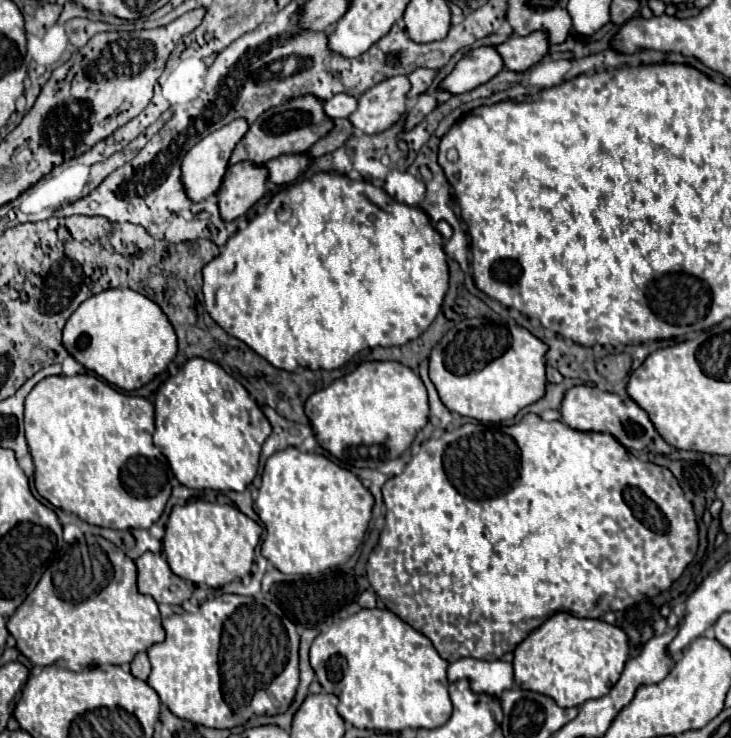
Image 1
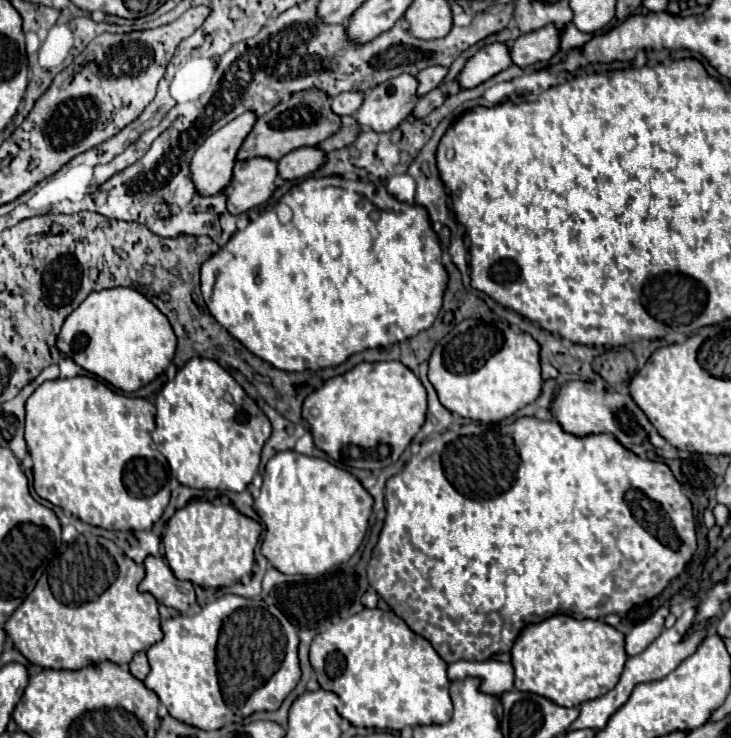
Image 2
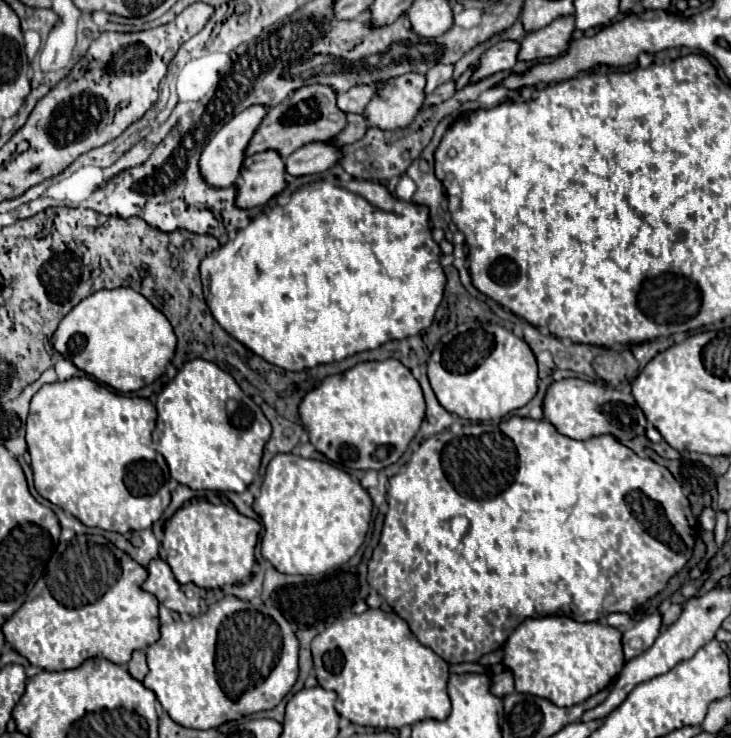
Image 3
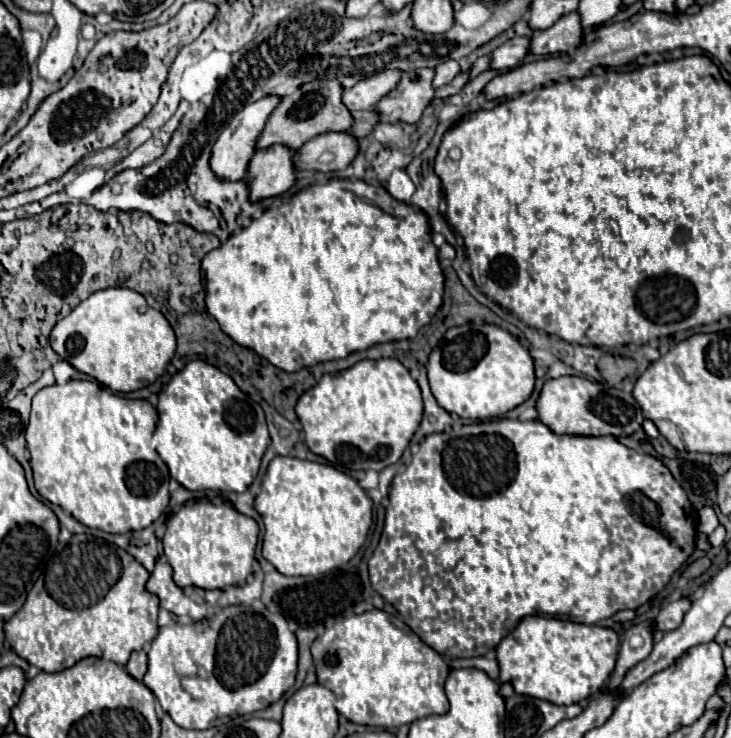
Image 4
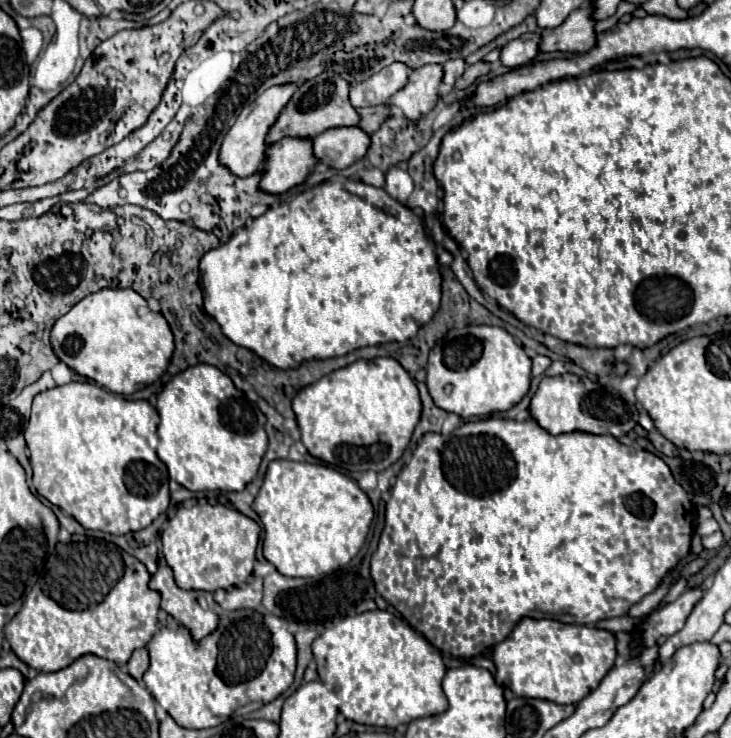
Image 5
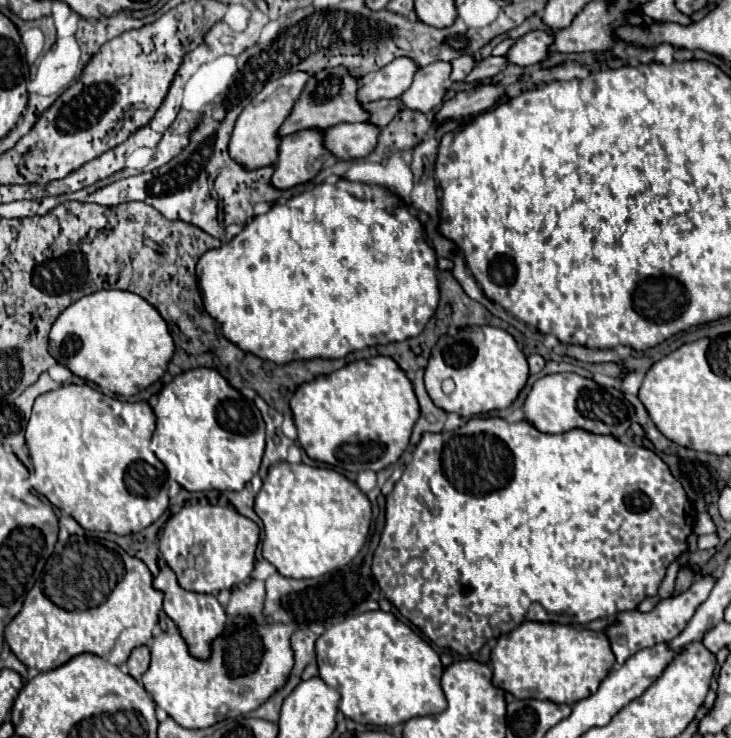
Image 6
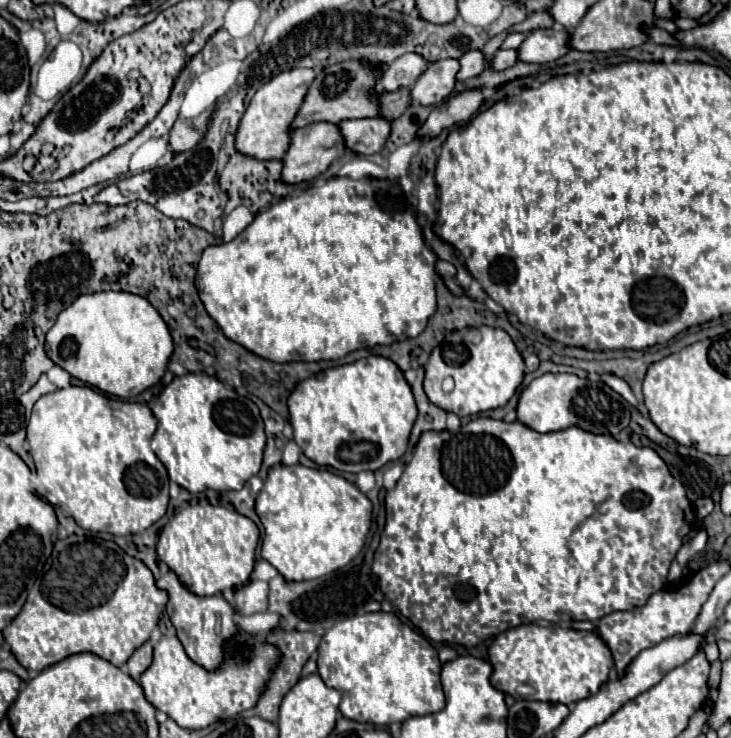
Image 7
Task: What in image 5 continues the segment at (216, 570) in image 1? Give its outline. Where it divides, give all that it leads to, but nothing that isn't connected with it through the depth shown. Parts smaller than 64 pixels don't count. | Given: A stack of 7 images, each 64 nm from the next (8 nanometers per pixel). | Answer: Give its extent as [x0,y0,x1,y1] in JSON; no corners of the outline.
[161,504,260,592]

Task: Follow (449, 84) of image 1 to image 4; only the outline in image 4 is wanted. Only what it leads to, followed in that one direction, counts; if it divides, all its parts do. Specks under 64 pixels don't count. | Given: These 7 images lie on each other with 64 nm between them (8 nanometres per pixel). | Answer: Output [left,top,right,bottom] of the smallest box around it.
[490,36,530,70]

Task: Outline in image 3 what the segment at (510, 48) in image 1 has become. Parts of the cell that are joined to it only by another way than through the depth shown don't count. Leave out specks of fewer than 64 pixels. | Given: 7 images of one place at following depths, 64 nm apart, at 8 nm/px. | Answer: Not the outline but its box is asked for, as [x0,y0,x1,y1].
[518,18,574,60]

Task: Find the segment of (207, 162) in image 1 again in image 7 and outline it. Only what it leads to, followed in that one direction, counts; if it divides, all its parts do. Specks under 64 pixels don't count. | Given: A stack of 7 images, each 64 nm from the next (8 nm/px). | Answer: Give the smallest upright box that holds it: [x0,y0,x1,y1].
[236,68,316,160]

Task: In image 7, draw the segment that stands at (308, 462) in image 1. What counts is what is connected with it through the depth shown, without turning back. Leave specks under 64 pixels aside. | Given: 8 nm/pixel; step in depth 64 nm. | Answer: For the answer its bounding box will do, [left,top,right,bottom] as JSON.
[256,464,372,580]

